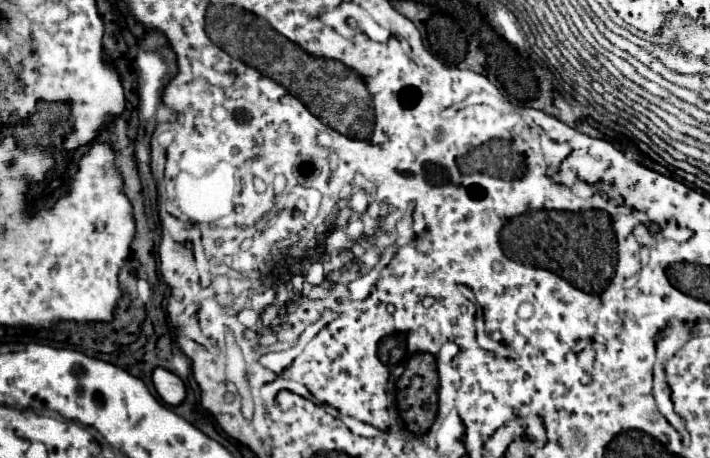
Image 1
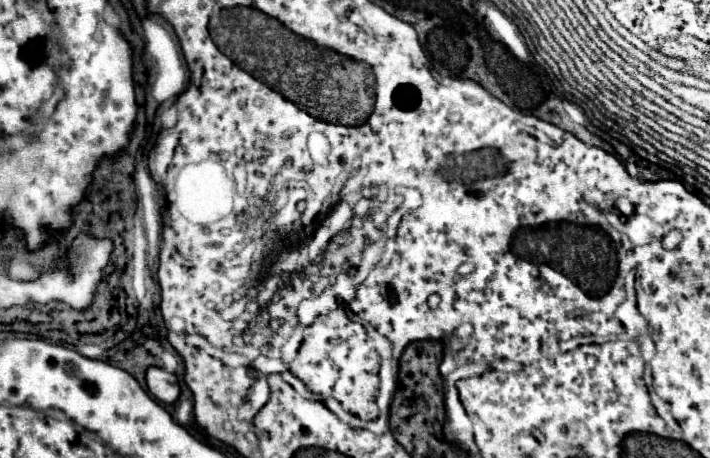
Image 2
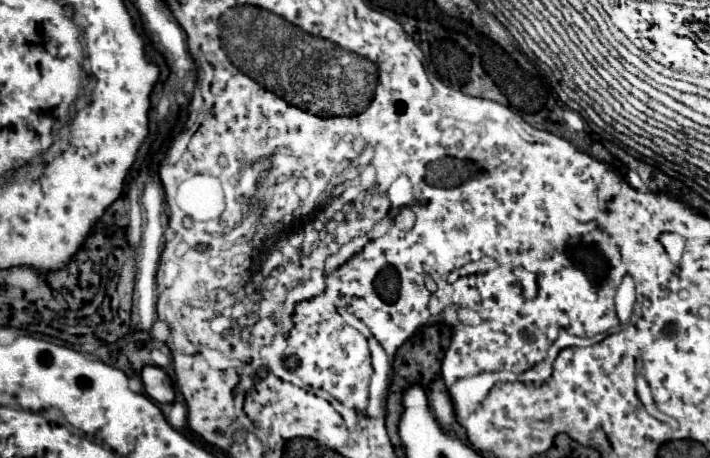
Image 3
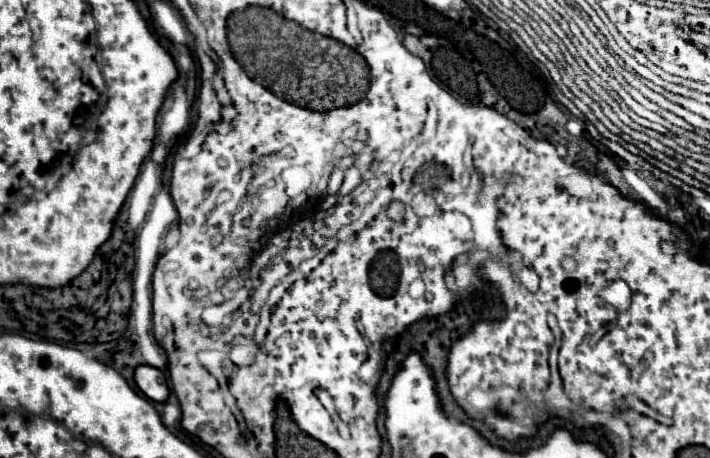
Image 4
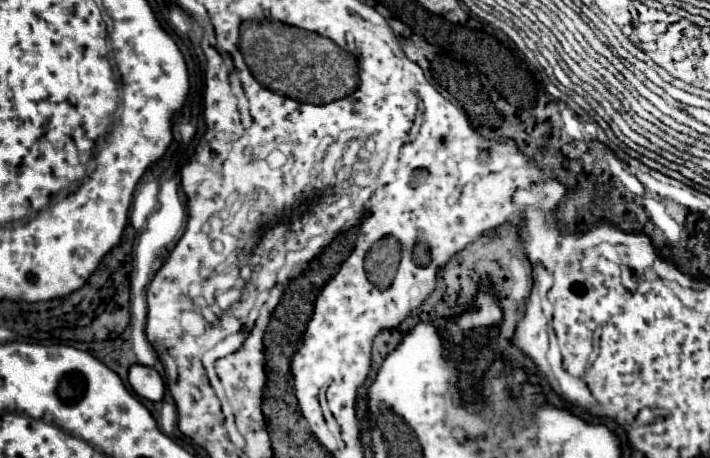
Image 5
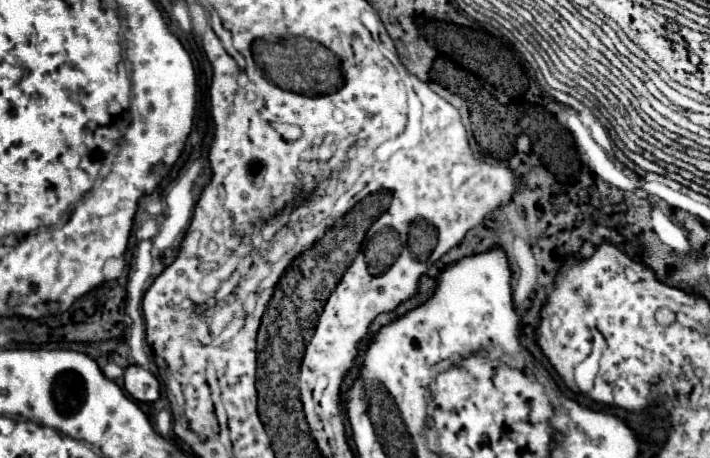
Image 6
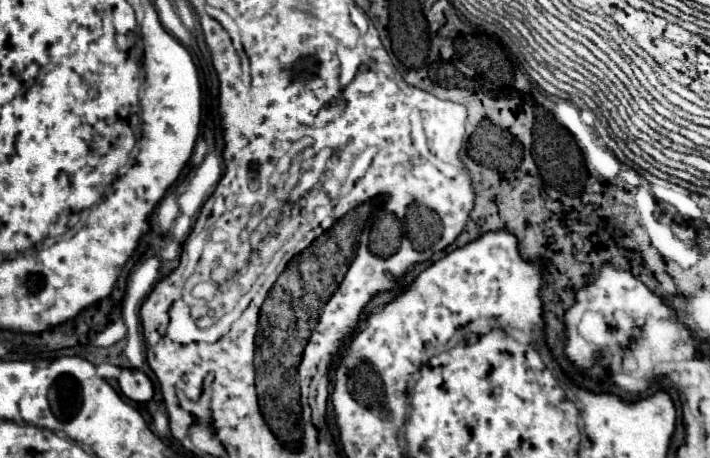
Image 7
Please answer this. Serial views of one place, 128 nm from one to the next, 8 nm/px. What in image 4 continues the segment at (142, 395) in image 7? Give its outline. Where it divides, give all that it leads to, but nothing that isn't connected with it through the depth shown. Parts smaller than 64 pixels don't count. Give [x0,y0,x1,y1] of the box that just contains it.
[134,366,168,402]

